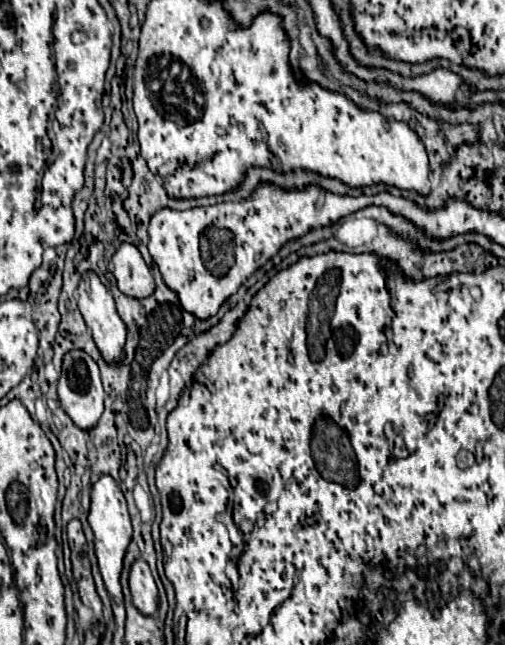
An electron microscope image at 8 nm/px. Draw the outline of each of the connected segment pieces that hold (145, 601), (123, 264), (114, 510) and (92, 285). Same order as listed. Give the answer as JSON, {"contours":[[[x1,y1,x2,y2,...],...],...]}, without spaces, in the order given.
{"contours":[[[138,558,132,564,128,584,130,584,134,606,144,616,152,616,158,610,158,588,156,588,156,582,154,582,152,574,150,574,150,568,144,560]],[[122,244,112,256,116,286,130,298,144,300,154,292,154,278,134,244]],[[102,476,92,488,92,506,90,506,88,522,90,522,92,532,94,532,94,548,96,548,96,556,98,556,100,574,104,578,108,594,112,596,114,608,120,610,120,608,124,608,120,572,122,572,122,566,124,566,124,556,126,556,128,544,132,540,132,524,130,524,124,494,120,492,118,484,110,476]],[[86,272,80,280,80,286,78,286,78,308,84,316,84,322,86,326,90,328,92,332,92,338,96,342,96,348,100,350,102,358,108,362,108,364,116,364,116,362,122,362,126,358,124,354,124,344,126,344,126,326,124,322,120,320,118,312,116,312,116,306,114,306,114,300,112,300,112,294,108,292,108,288,100,282,98,274,94,272]]]}

